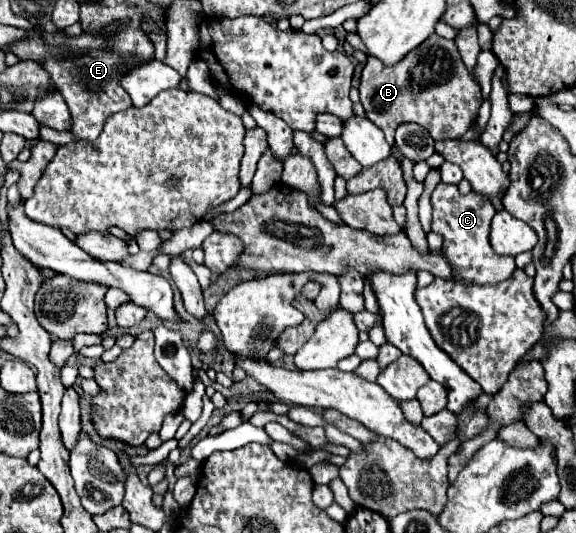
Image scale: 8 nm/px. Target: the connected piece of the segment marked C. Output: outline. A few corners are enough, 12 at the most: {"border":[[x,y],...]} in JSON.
{"border":[[440,182],[432,232],[466,284],[500,284],[516,270],[490,248],[496,208]]}

